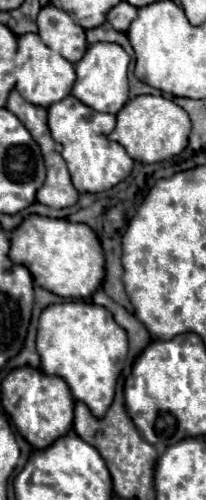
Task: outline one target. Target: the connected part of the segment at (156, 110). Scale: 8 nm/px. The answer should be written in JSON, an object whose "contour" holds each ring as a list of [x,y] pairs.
{"contour":[[[140,95],[128,101],[118,113],[118,125],[110,133],[112,141],[120,143],[134,161],[160,163],[184,151],[190,135],[190,117],[184,109],[162,95]]]}

